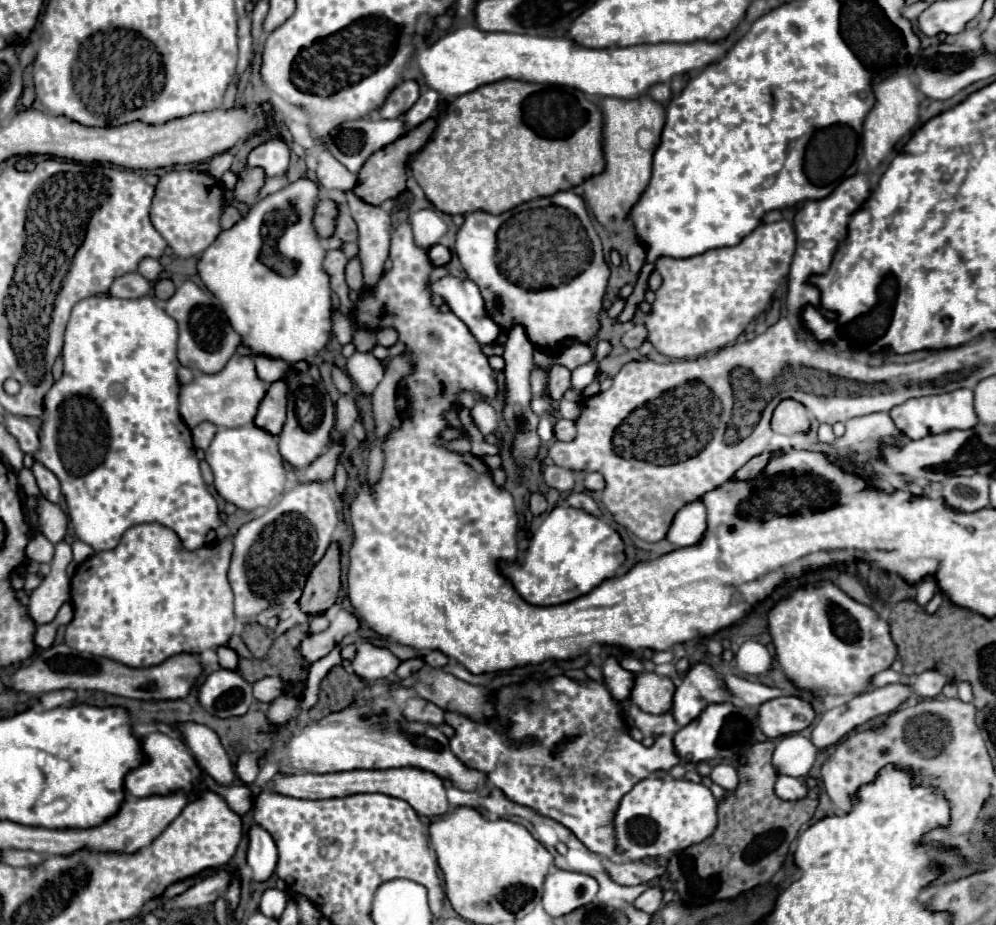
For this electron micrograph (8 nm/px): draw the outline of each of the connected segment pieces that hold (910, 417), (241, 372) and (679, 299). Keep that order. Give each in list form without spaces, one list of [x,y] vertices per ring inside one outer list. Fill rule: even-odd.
[[[957,390],[957,392],[949,392],[949,394],[941,394],[941,396],[923,396],[923,398],[911,398],[901,406],[895,406],[891,410],[891,418],[895,422],[895,426],[909,436],[911,440],[917,438],[925,438],[927,434],[941,434],[941,432],[949,432],[949,430],[967,430],[973,428],[979,418],[975,414],[973,408],[973,392],[971,390]]]
[[[235,354],[221,372],[199,374],[189,384],[181,386],[179,414],[189,428],[195,428],[201,422],[211,422],[219,428],[245,426],[253,422],[265,392],[267,392],[267,384],[257,378],[253,356]]]
[[[781,220],[761,223],[731,248],[709,250],[685,260],[659,258],[655,270],[663,282],[655,290],[649,314],[643,316],[647,340],[669,358],[693,358],[735,342],[749,322],[769,306],[777,284],[789,274],[793,252],[795,230]]]

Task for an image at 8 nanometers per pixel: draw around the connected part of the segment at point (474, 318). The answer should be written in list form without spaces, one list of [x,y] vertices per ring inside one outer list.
[[[443,276],[441,280],[430,283],[429,288],[439,294],[449,304],[451,312],[467,324],[479,344],[491,344],[499,338],[501,328],[493,322],[491,312],[485,308],[485,298],[473,280]]]

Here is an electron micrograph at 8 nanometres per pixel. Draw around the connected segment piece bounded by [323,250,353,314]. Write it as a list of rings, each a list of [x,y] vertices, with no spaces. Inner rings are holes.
[[[329,250],[323,262],[323,270],[331,278],[331,290],[339,296],[341,312],[351,314],[353,304],[349,300],[349,288],[345,284],[345,264],[347,264],[347,256],[341,250]]]

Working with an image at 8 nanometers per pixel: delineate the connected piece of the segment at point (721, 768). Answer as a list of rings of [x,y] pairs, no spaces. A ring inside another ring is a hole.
[[[719,764],[719,766],[715,766],[713,772],[711,772],[711,780],[715,784],[723,786],[725,790],[733,790],[737,786],[737,782],[739,782],[737,770],[731,764]]]

